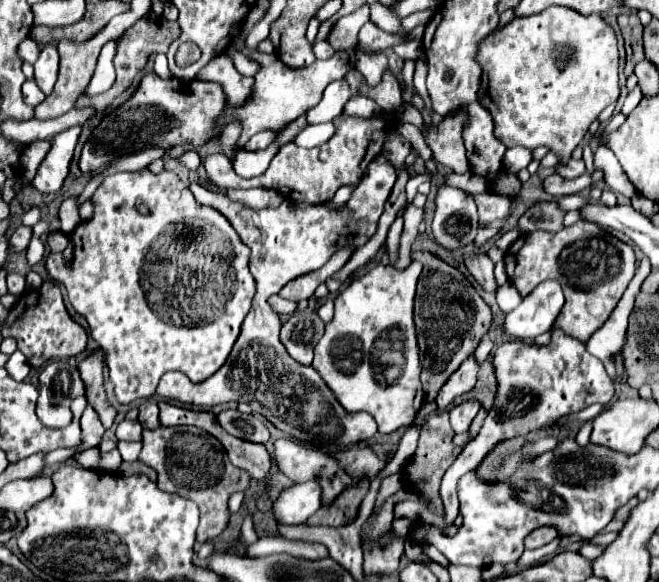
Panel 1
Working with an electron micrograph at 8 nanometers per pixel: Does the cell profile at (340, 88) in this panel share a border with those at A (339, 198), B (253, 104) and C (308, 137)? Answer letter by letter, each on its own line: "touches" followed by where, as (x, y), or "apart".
A: apart
B: touches (323, 92)
C: touches (320, 123)

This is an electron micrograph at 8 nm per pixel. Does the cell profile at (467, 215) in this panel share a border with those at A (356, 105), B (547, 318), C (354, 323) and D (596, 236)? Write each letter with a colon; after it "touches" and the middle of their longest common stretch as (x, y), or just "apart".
A: apart
B: apart
C: apart
D: apart

